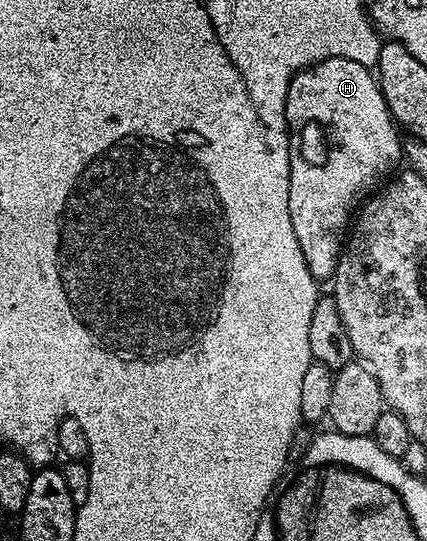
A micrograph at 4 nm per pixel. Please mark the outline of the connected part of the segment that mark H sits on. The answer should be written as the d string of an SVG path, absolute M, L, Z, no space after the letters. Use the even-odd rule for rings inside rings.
M329 58L298 72L289 82L285 114L291 137L289 218L293 218L293 232L297 234L297 242L301 242L301 252L316 281L330 281L357 209L400 167L401 132L391 119L376 73L349 58Z

